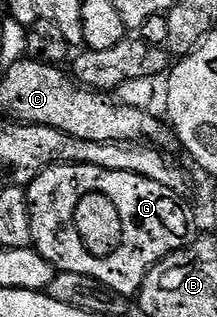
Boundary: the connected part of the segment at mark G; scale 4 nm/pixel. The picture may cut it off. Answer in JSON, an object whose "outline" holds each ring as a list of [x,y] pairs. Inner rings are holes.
{"outline":[[[50,165],[49,168],[45,169],[44,172],[38,174],[36,178],[32,181],[30,185],[26,188],[28,193],[28,209],[30,210],[30,230],[32,231],[32,247],[36,249],[36,252],[46,258],[46,262],[50,262],[52,267],[56,269],[57,272],[69,272],[70,274],[82,274],[86,278],[94,278],[97,282],[102,285],[102,287],[107,288],[109,292],[115,292],[116,295],[125,298],[136,298],[139,297],[140,287],[142,282],[146,278],[146,274],[150,269],[152,269],[155,264],[162,262],[166,257],[172,252],[177,252],[179,248],[188,247],[190,241],[193,239],[194,231],[192,232],[192,224],[188,221],[188,212],[183,208],[181,197],[177,196],[166,186],[160,185],[158,182],[151,181],[150,178],[139,176],[132,172],[119,172],[118,170],[108,170],[104,168],[99,168],[98,166],[92,165]],[[90,190],[106,190],[108,194],[122,194],[122,216],[124,216],[124,224],[118,226],[118,240],[114,240],[114,254],[112,258],[108,260],[108,254],[98,254],[96,256],[90,256],[90,232],[82,232],[82,226],[84,228],[90,228],[90,220],[88,224],[80,224],[80,194],[88,194]]]}

